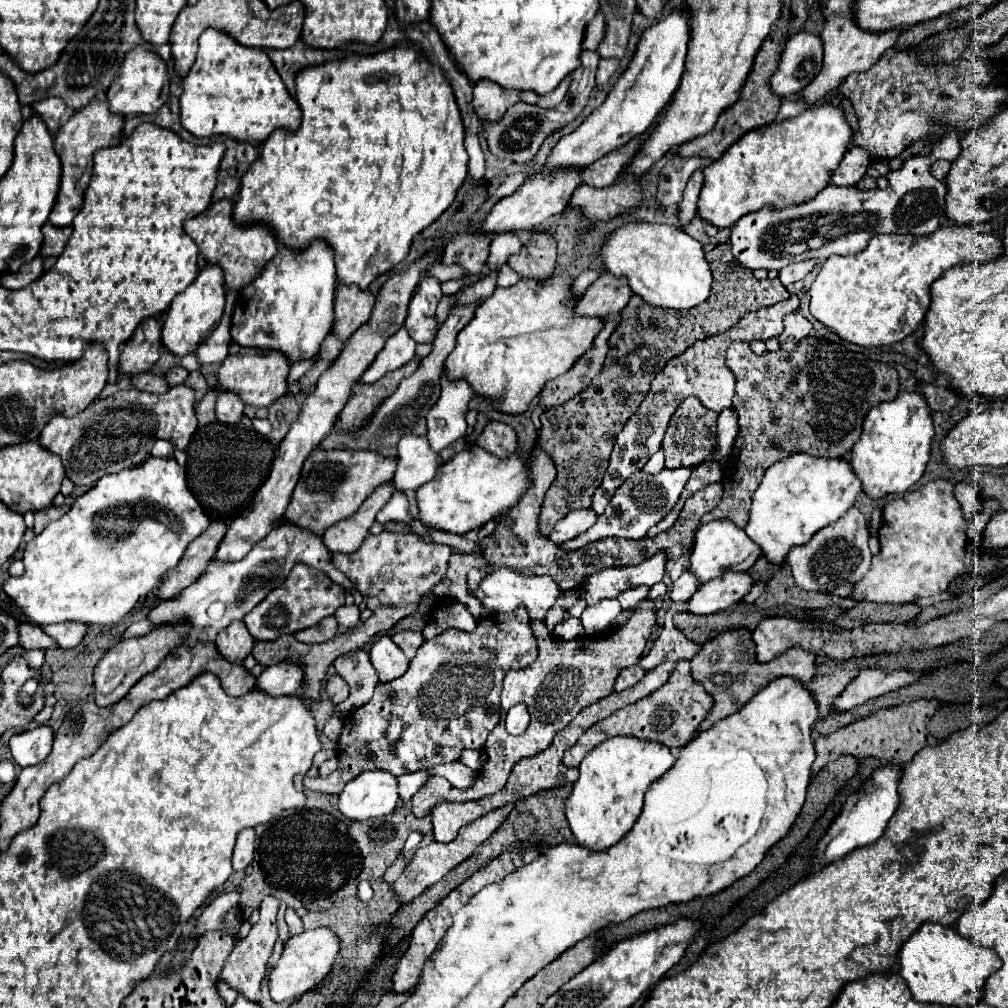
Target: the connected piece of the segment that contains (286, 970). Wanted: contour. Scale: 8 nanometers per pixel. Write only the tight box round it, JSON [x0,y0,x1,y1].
[268,928,340,1002]

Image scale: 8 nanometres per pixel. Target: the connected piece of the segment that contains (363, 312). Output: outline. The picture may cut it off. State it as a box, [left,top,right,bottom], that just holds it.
[334,284,376,340]

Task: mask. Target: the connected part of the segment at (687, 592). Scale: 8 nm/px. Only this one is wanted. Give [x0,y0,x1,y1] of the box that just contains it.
[670,572,698,602]

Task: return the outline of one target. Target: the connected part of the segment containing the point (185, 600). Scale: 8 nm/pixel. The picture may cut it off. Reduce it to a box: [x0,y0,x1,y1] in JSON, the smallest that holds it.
[148,520,354,646]

